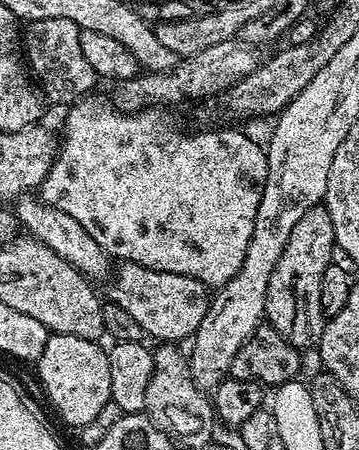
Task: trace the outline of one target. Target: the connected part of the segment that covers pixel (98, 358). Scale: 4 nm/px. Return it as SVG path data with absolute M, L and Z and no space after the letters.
M50 334L44 344L44 352L40 352L36 360L38 382L42 385L42 390L46 393L51 408L74 428L81 428L84 424L89 424L100 412L100 408L104 408L104 404L111 402L112 376L108 372L108 353L105 349L101 350L100 347L98 342L84 340L80 336Z

